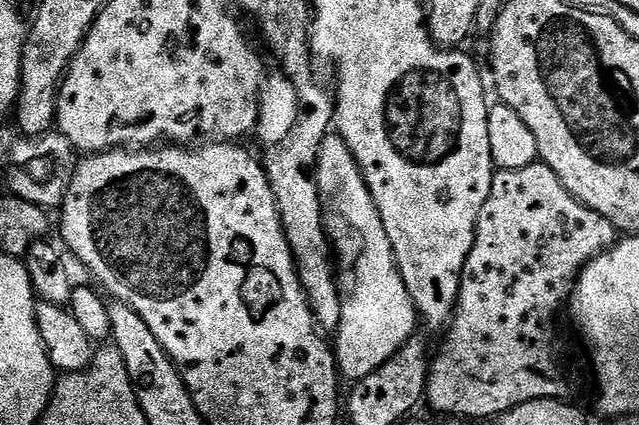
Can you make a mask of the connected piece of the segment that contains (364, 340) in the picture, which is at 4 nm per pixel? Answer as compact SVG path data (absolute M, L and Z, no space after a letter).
M328 133L327 139L319 149L319 161L317 163L317 181L319 192L324 199L355 229L359 242L363 245L363 251L355 262L355 283L351 286L351 295L346 295L339 321L339 329L333 338L333 349L335 357L340 363L347 366L355 366L355 382L365 380L381 364L385 364L398 350L406 344L416 333L415 302L409 296L409 288L405 288L405 280L401 280L401 272L397 268L397 260L393 256L393 248L389 244L389 236L385 236L385 224L381 224L381 212L377 212L377 204L369 192L369 188L363 179L363 173L359 171L357 160L353 152L345 144L345 140L338 133Z

